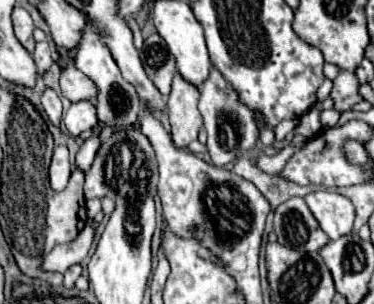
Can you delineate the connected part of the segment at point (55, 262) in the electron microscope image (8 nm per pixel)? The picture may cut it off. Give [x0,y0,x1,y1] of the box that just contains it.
[43,220,95,272]

